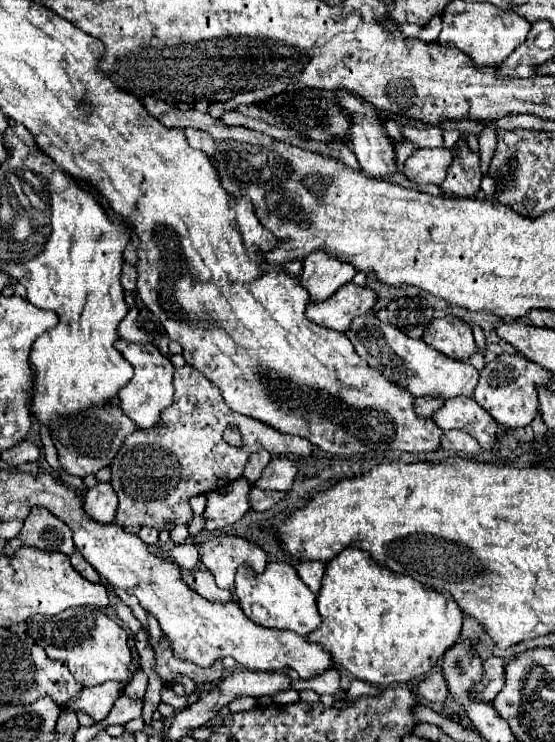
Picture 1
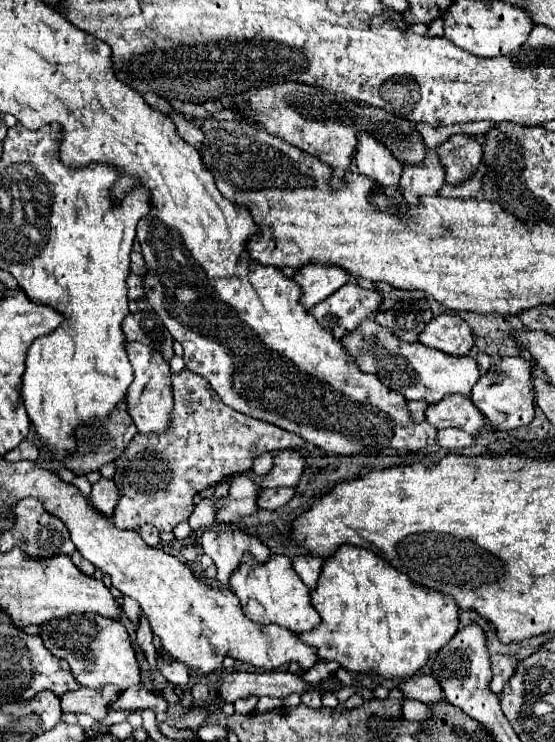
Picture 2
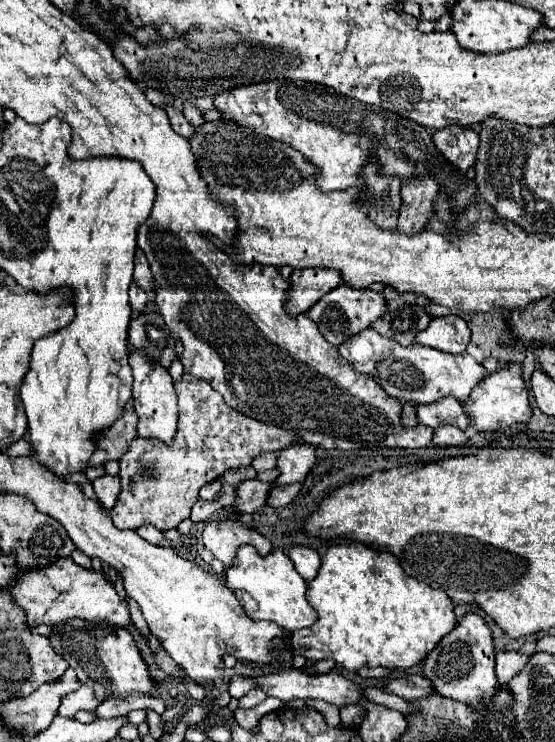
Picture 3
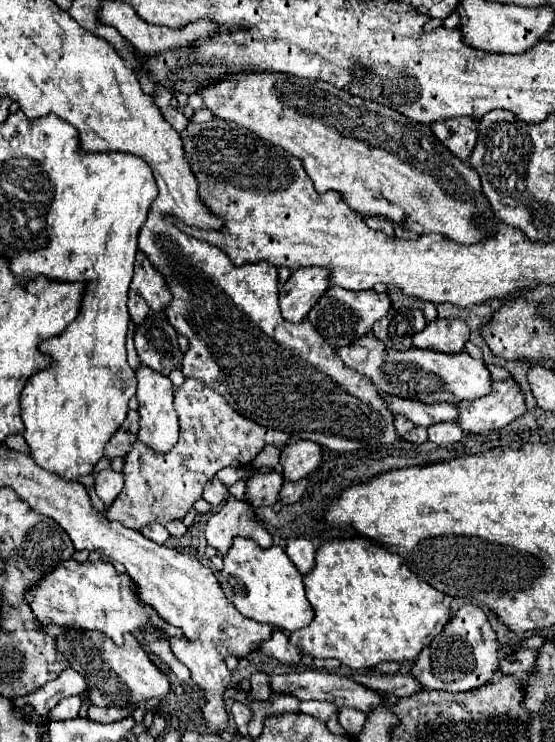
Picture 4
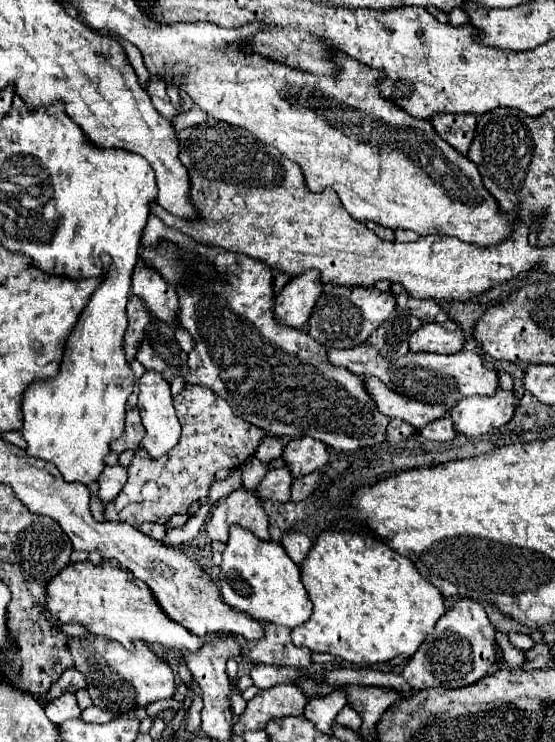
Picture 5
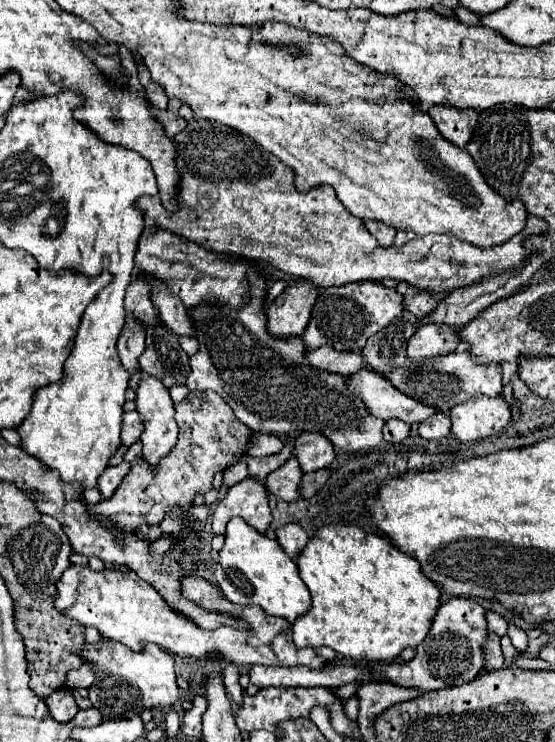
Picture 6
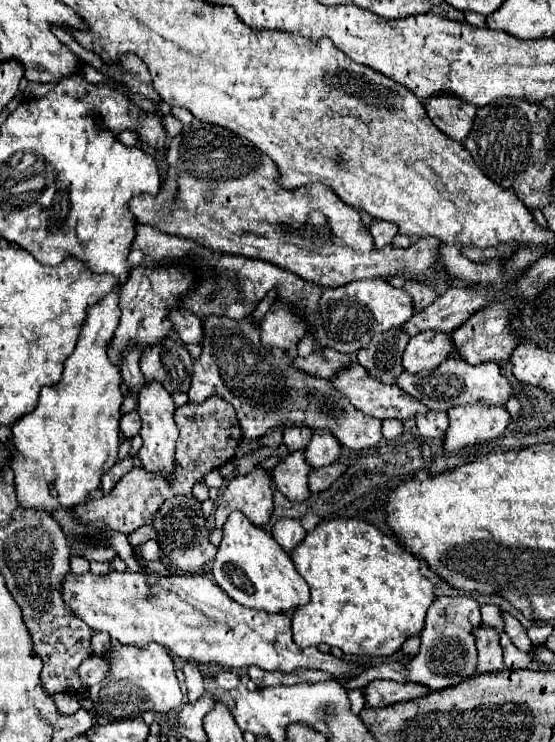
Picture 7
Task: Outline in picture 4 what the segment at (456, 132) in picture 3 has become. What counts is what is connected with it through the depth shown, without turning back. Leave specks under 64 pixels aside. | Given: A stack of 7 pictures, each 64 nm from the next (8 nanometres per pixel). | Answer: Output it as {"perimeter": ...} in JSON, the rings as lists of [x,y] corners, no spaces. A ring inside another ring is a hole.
{"perimeter":[[[444,120],[440,124],[434,124],[432,132],[456,158],[468,162],[478,136],[476,124],[472,124],[472,120]]]}

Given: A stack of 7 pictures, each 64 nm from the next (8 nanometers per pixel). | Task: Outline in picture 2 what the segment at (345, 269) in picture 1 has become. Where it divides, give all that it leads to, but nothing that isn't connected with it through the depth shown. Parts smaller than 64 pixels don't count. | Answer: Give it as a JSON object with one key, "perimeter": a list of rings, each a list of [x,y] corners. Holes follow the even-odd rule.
{"perimeter":[[[304,264],[296,274],[294,280],[302,288],[302,304],[304,308],[312,308],[314,304],[328,298],[336,288],[342,288],[350,274],[340,266],[330,264]]]}

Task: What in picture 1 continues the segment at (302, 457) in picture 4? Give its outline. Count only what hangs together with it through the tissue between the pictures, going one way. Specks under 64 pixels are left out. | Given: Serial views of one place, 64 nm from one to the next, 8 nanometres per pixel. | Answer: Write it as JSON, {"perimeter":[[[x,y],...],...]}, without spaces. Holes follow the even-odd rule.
{"perimeter":[[[274,458],[262,472],[262,476],[256,480],[256,488],[260,490],[278,490],[286,492],[292,488],[296,476],[296,466],[292,460],[286,458]]]}

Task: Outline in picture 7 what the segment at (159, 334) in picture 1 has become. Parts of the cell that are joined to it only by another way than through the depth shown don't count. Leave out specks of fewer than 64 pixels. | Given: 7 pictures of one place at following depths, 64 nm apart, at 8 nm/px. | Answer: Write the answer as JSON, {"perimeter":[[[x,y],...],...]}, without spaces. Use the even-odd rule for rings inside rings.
{"perimeter":[[[166,336],[142,352],[140,368],[146,380],[160,382],[170,394],[188,392],[192,380],[192,358],[180,338]]]}

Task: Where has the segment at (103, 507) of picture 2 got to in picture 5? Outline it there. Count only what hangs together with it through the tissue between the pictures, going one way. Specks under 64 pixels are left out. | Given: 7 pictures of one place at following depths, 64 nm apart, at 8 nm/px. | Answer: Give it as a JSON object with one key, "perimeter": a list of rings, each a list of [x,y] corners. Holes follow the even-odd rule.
{"perimeter":[[[112,466],[104,468],[98,476],[98,496],[102,502],[110,502],[116,498],[116,494],[126,484],[126,468],[124,466]]]}

